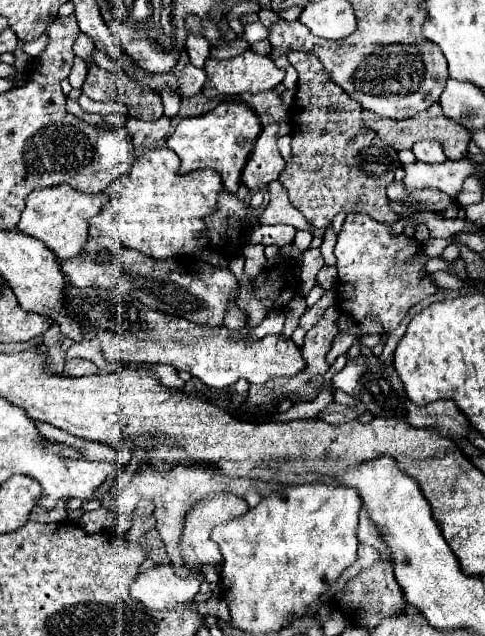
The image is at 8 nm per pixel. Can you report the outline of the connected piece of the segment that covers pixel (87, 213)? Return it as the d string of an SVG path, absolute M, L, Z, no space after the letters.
M57 185L33 191L25 201L25 211L21 215L21 221L17 223L17 229L21 233L31 233L33 237L41 239L57 257L59 263L73 259L81 253L85 241L87 241L87 229L89 219L97 215L105 205L105 195L87 195L81 191L75 191L69 185Z

